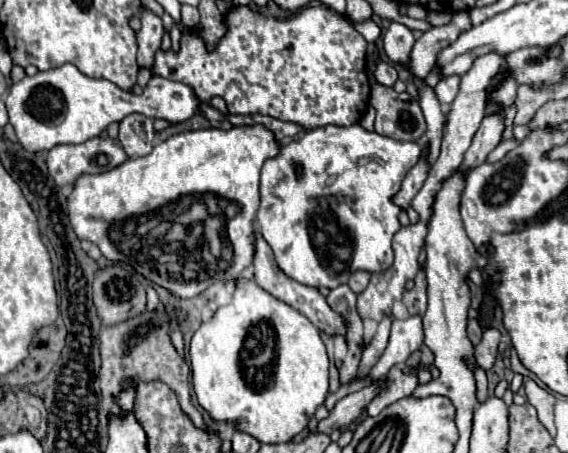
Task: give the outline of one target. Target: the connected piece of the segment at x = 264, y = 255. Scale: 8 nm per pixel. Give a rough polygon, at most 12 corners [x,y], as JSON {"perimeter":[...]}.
{"perimeter":[[255,230],[255,282],[321,332],[347,336],[347,320],[311,286],[289,280]]}

